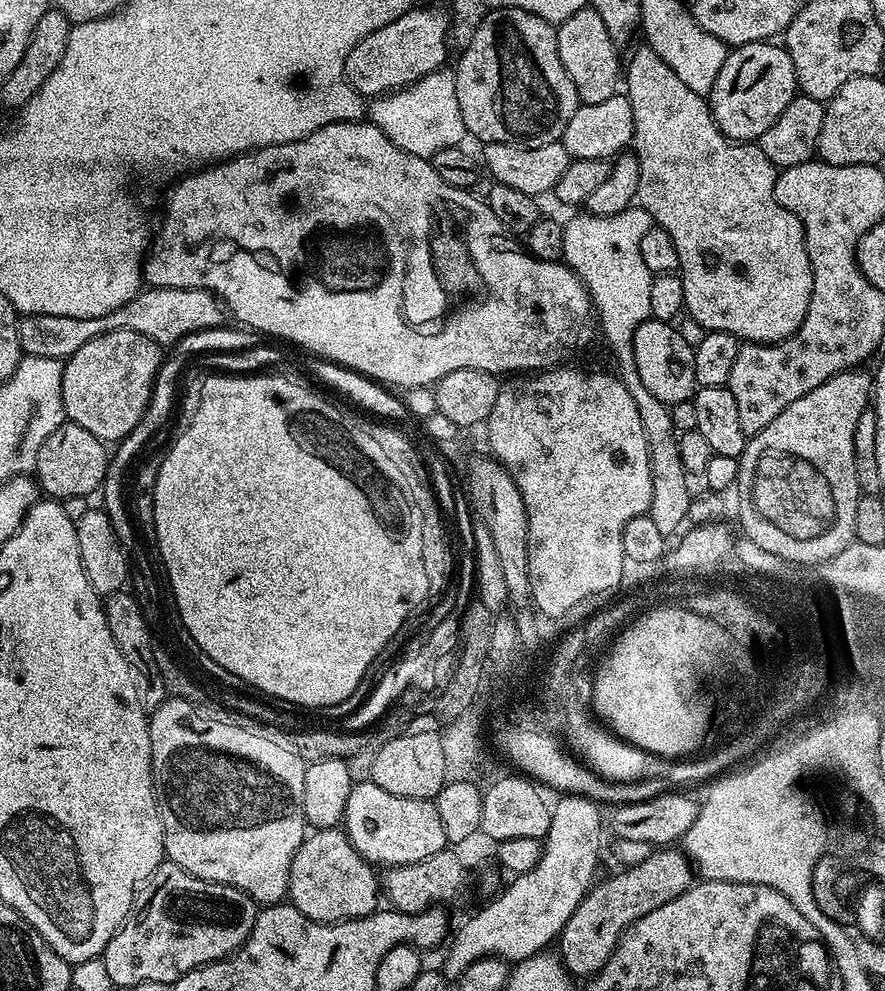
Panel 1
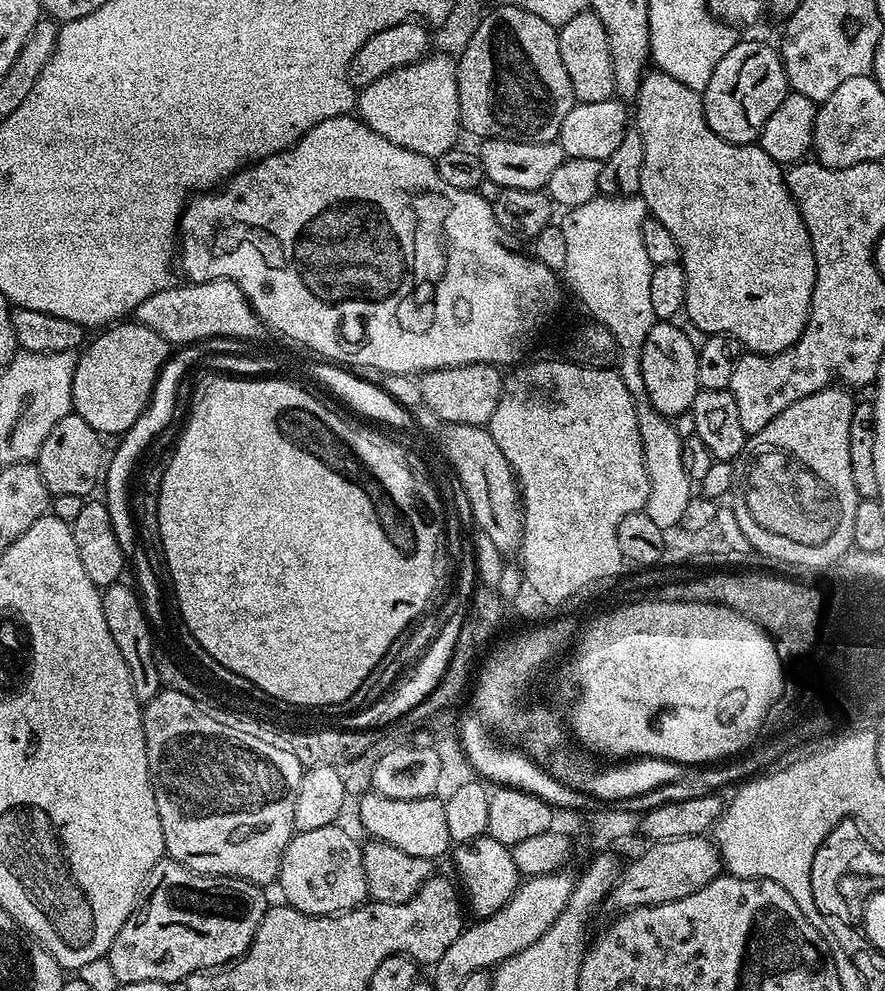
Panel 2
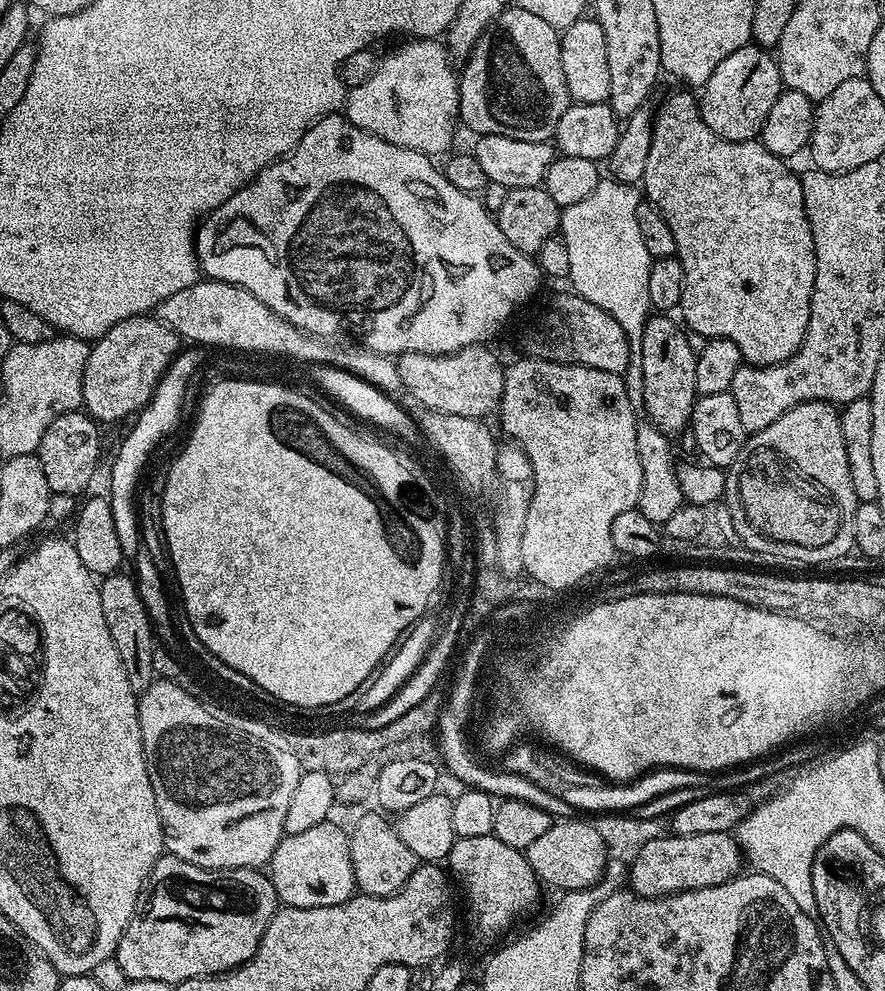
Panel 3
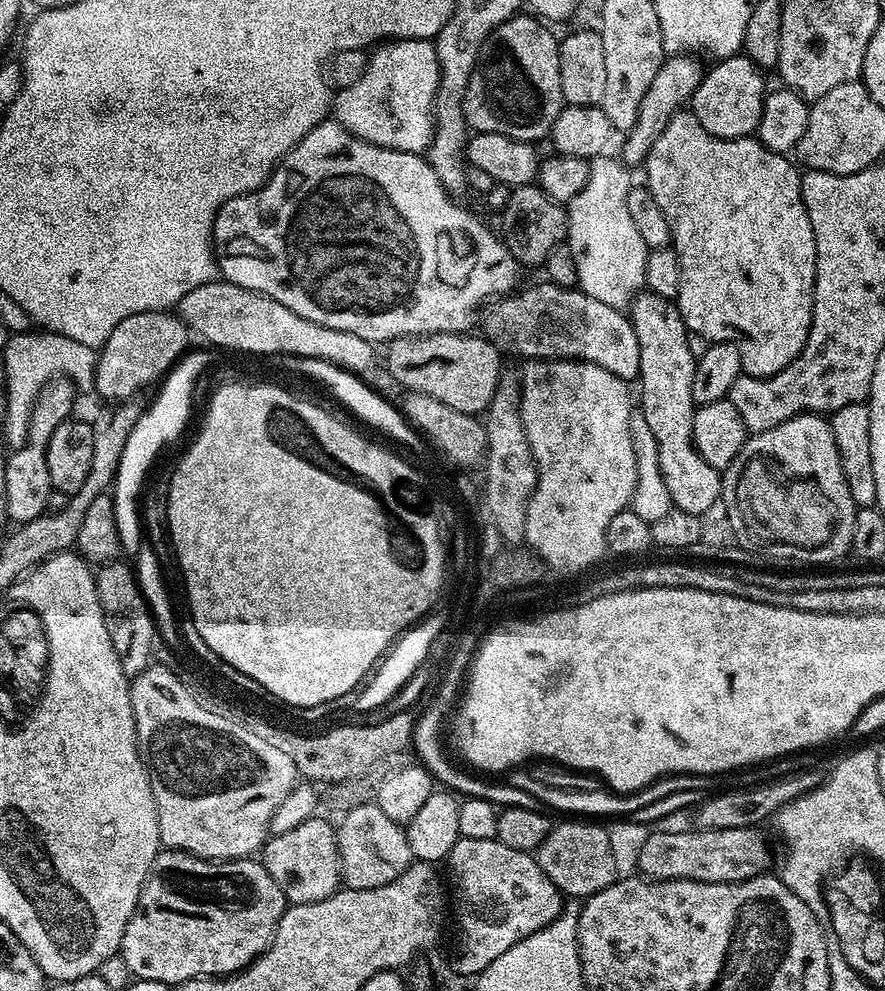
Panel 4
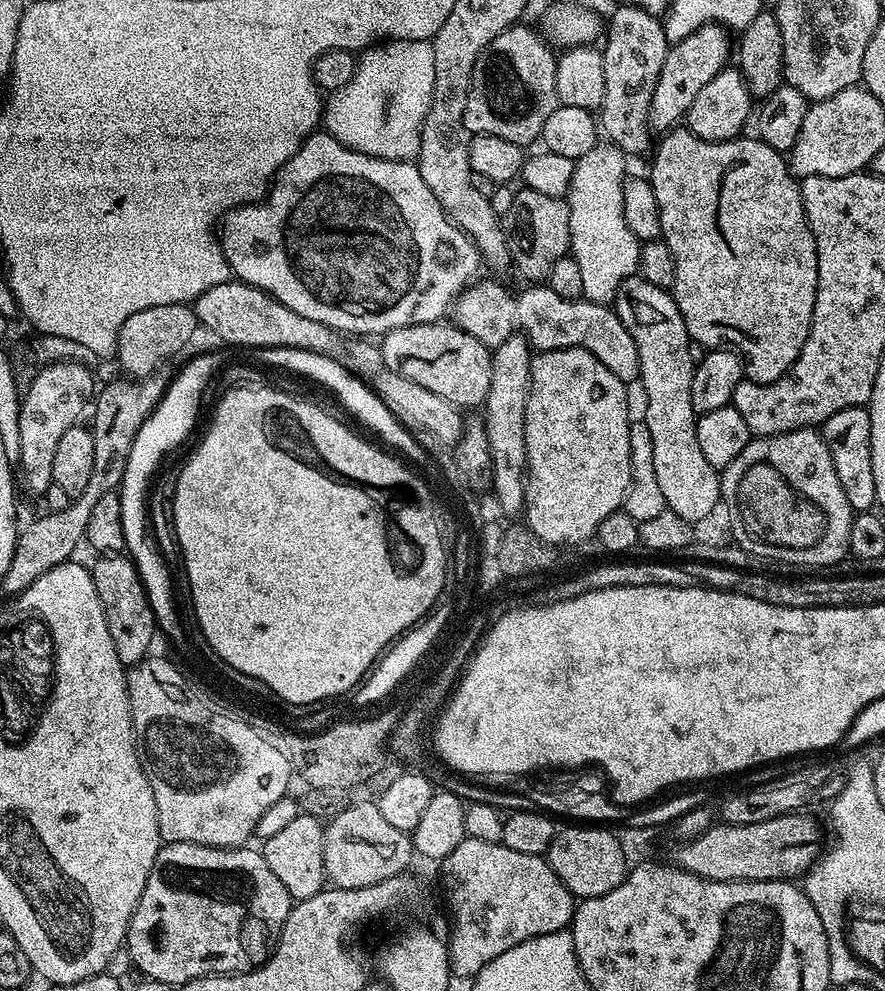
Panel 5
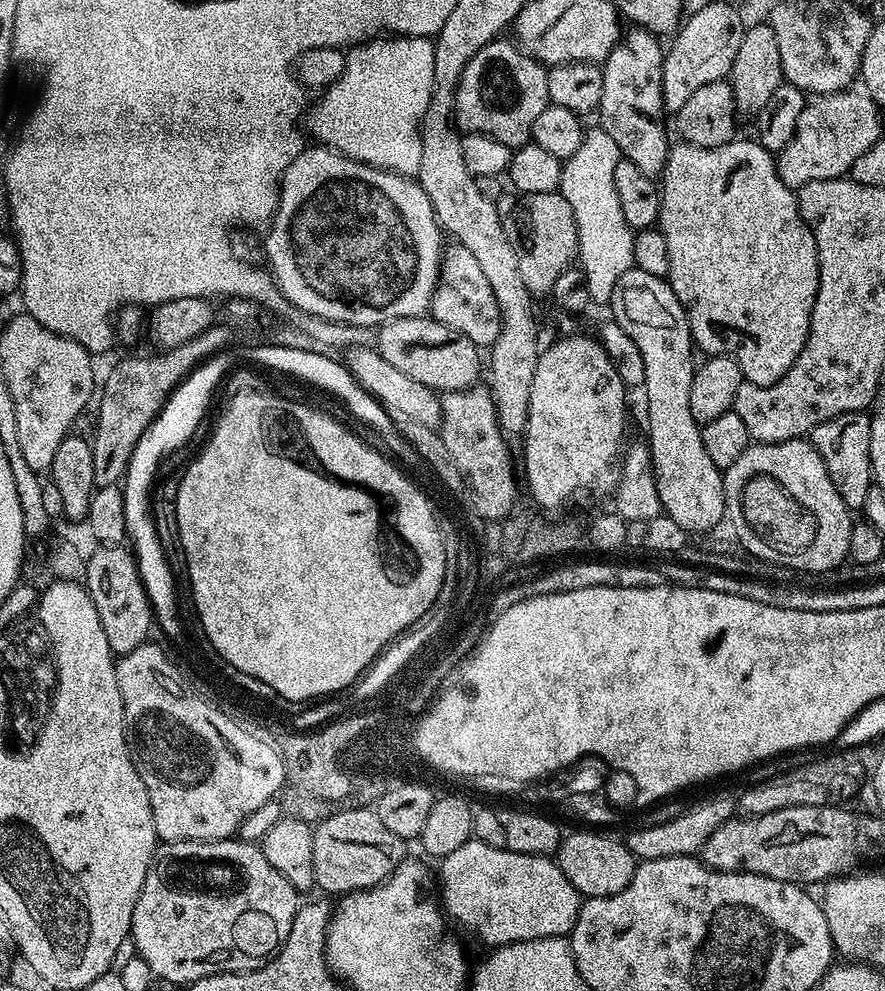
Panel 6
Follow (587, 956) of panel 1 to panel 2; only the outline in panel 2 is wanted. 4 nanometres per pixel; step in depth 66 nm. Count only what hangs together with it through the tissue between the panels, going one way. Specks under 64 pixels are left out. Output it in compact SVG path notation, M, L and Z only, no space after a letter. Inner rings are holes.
M707 835L657 840L649 843L639 856L627 861L620 881L612 891L610 904L616 910L627 910L674 902L678 898L686 898L686 894L702 890L702 886L716 879L721 872L720 853Z

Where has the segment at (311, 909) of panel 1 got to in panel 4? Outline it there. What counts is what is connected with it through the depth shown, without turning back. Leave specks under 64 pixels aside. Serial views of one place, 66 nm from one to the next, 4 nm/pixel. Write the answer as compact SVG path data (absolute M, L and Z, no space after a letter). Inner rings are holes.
M311 816L286 834L269 835L259 853L258 859L266 874L270 874L274 882L278 882L278 890L282 890L289 905L322 902L322 898L330 898L330 894L334 894L341 887L336 828L330 821L323 820L322 816Z

